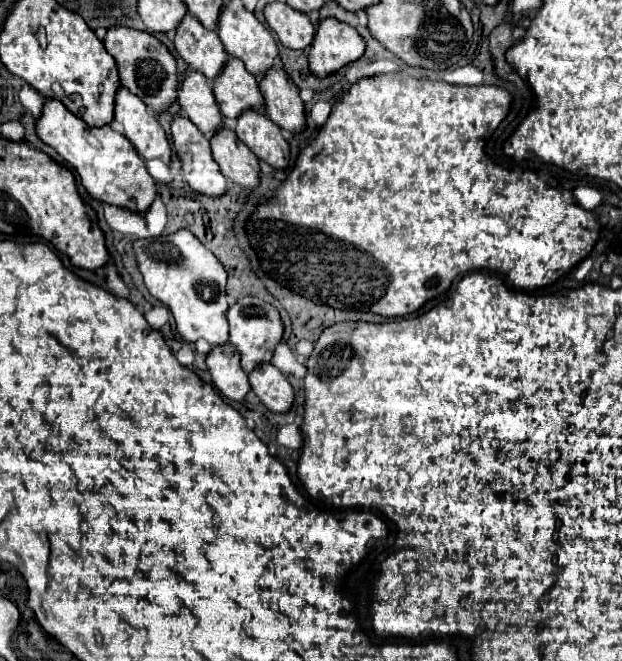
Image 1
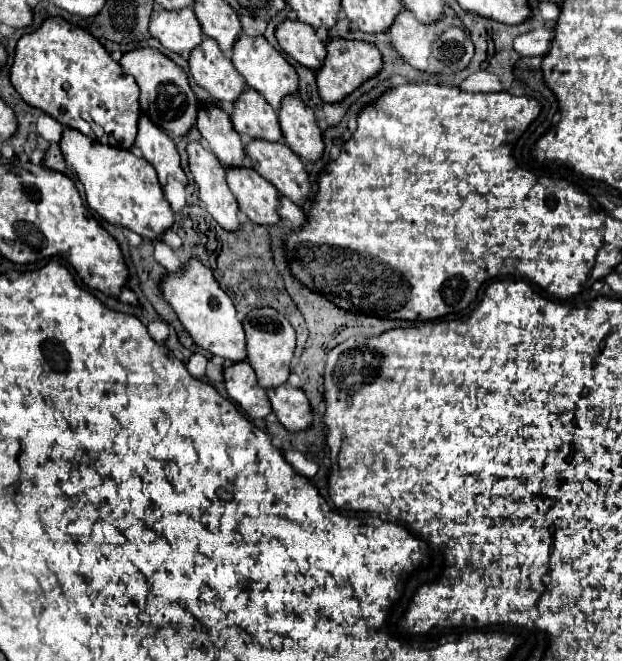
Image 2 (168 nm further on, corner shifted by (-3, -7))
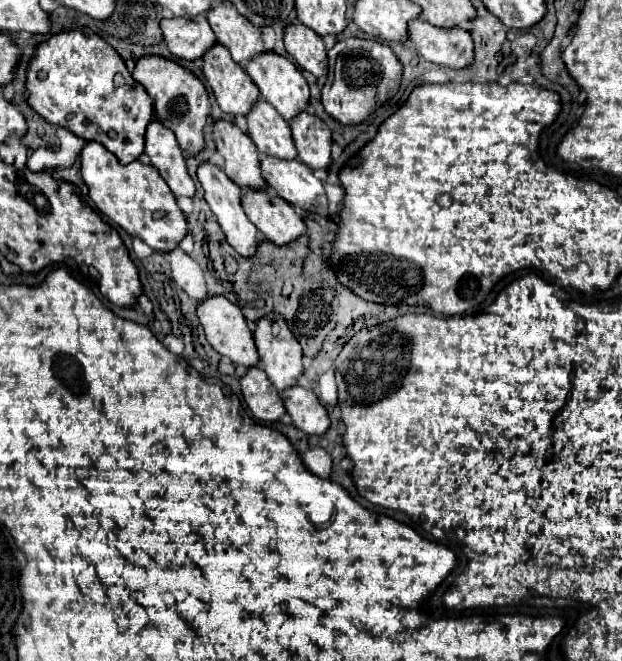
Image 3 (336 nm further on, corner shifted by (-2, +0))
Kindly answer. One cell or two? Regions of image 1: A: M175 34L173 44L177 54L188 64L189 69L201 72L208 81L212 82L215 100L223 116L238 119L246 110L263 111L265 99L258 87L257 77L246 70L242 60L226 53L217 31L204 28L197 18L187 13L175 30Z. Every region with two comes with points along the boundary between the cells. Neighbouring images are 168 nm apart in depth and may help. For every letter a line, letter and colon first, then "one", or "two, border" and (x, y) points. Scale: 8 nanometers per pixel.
A: two, border (230, 56), (221, 69), (212, 82)

